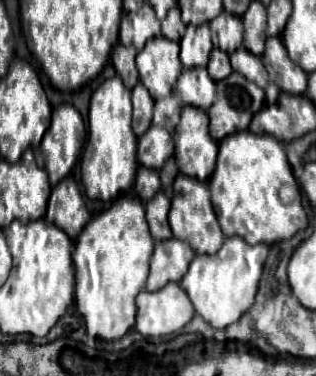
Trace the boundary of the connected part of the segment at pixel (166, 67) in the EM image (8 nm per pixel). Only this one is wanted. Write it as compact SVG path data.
M167 37L147 41L145 49L137 55L137 69L141 83L149 89L153 99L169 97L183 69L179 61L179 43Z

